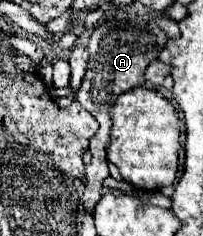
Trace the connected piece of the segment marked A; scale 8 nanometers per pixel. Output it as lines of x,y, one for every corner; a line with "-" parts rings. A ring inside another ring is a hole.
129,20
129,24
119,24
119,22
103,22
99,26
93,28
91,40
89,40
89,66
85,72
85,78
81,82
81,88
77,90
77,100
79,104
89,110
97,122
99,122
99,130
97,134
91,138
89,150
93,154
93,160
89,166
85,166
85,178
87,178
87,186
83,192
83,206
89,214
93,214
95,204
101,198
101,188
103,188
103,180
109,176
109,168
107,168
107,154
105,148
109,144
109,128
111,128
111,120
109,120
109,108
113,106
113,102
117,100
119,94
135,88
135,86
143,86
145,78
145,68
149,66
149,62
157,60
159,50
167,44
167,36
161,28
147,24
145,20

